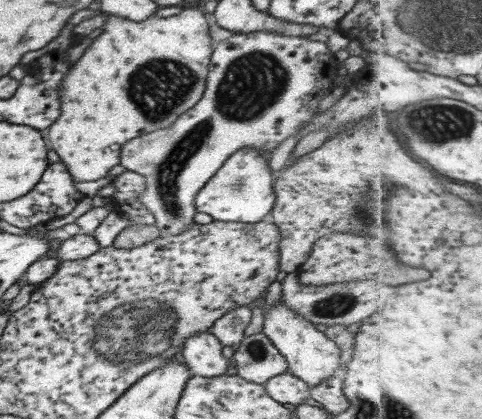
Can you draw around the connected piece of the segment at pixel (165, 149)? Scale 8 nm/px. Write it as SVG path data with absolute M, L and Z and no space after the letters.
M272 31L228 34L210 55L207 81L198 102L186 109L169 127L126 141L120 149L119 165L144 177L144 190L138 201L153 214L160 235L179 235L193 222L193 198L204 183L237 150L257 150L266 158L283 139L307 125L318 101L336 87L337 61L326 44L308 36L288 36Z

